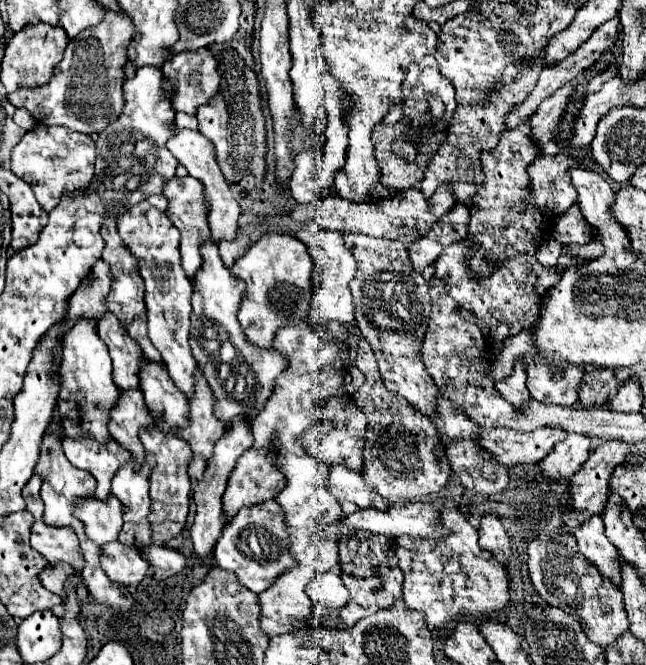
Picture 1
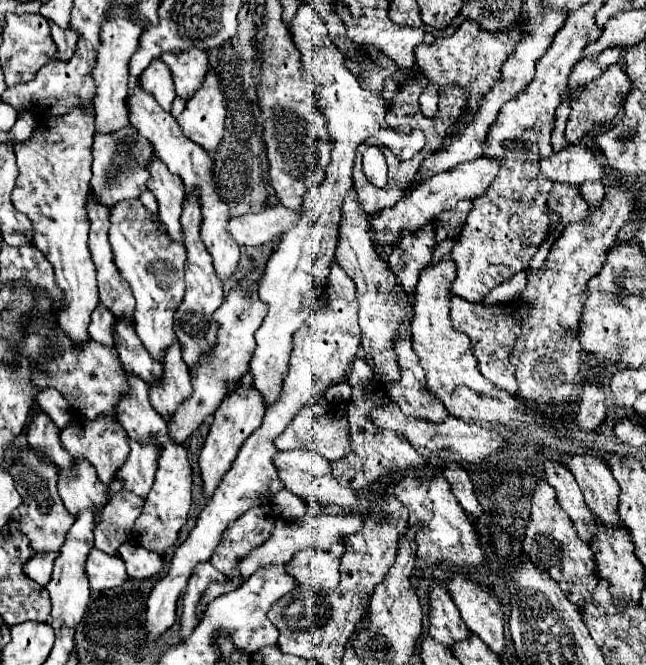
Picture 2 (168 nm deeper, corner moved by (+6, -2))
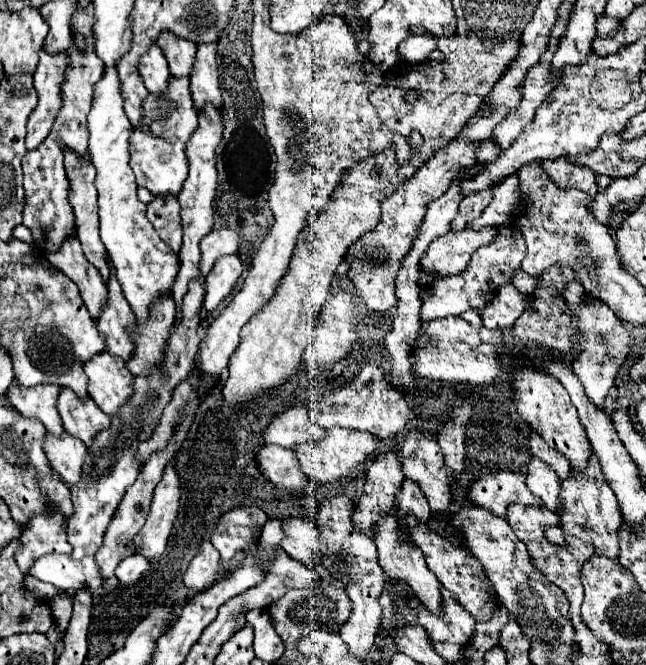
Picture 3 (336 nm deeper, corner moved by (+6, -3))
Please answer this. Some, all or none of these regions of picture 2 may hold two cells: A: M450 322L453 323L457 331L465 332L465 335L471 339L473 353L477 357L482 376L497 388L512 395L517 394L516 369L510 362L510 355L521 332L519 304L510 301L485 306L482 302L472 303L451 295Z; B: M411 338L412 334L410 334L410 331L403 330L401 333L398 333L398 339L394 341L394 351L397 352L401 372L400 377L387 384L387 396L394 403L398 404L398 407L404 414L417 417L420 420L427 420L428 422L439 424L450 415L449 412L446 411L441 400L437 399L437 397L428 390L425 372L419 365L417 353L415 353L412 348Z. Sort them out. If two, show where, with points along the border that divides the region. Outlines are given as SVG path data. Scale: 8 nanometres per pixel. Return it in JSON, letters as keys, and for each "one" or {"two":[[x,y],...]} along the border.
{"A":"one","B":"one"}

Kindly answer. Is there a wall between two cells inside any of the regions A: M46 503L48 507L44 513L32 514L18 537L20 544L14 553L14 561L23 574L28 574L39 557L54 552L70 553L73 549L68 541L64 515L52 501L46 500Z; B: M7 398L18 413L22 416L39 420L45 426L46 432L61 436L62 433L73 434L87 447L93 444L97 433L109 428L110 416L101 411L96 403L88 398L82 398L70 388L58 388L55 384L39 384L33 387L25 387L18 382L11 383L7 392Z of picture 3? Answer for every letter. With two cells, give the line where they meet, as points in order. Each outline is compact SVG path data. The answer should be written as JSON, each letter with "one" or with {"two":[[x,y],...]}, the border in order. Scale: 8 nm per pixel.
{"A":"one","B":{"two":[[60,388],[56,407],[61,424],[66,431]]}}

